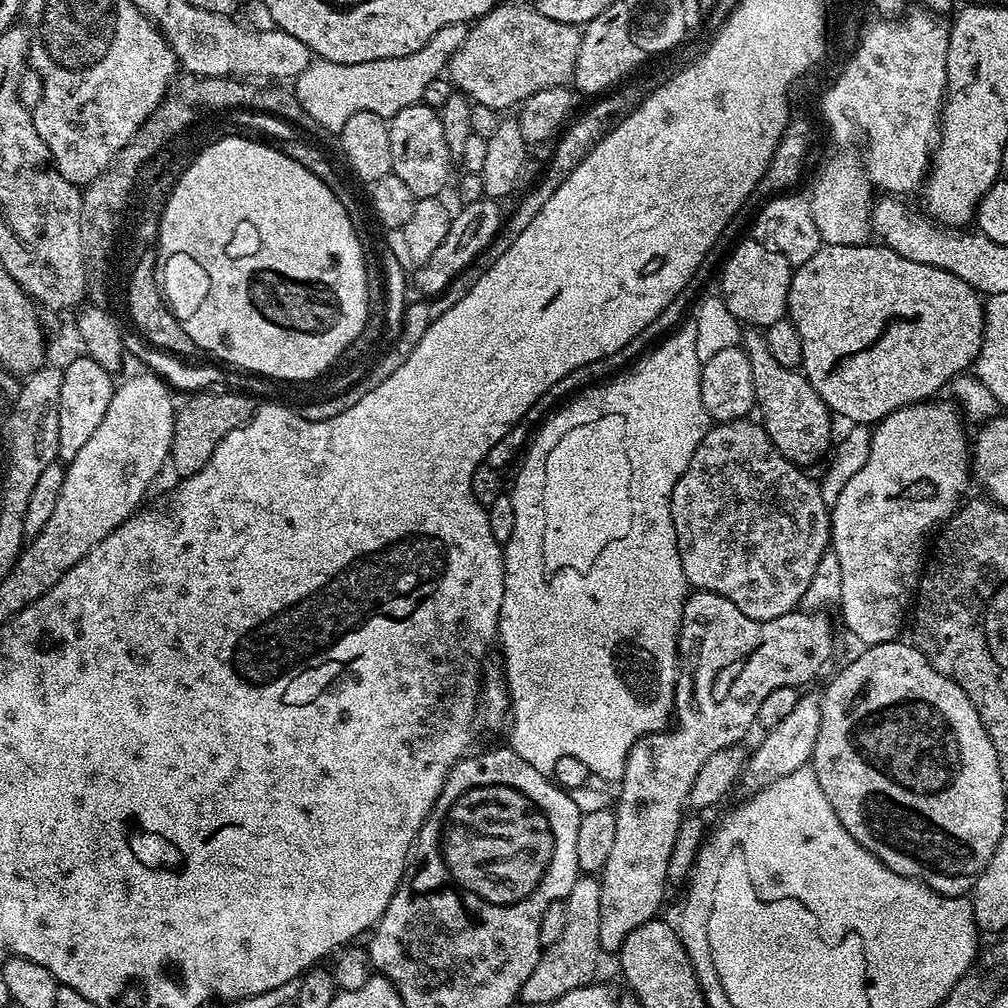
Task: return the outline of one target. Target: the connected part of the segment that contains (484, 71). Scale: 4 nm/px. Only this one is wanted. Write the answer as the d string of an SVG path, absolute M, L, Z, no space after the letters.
M500 2L467 29L464 44L448 60L446 76L473 104L490 106L500 114L503 108L515 109L538 90L567 85L578 58L580 34L577 25L554 22L554 18L546 18L546 14L534 6L523 8L520 4Z

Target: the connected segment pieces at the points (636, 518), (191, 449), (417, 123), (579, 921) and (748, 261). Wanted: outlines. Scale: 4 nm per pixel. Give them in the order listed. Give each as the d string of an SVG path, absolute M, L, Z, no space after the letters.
M684 322L671 334L665 335L651 350L645 351L631 366L623 369L615 378L583 389L575 398L569 399L561 412L553 411L535 429L516 472L516 481L511 481L510 495L514 506L514 534L502 545L504 554L504 593L500 607L500 630L498 644L504 647L504 678L508 682L508 703L512 740L510 746L522 758L530 762L534 770L551 773L558 758L579 758L593 777L618 782L624 776L626 758L630 754L628 744L628 664L636 672L660 672L660 684L668 684L668 676L678 671L678 641L680 619L690 585L684 577L682 562L676 545L676 535L670 514L670 497L678 478L686 470L698 442L708 433L710 417L702 406L700 390L700 365L698 346L694 346L696 325Z
M215 390L197 391L189 395L188 401L182 403L176 410L174 434L172 435L172 451L170 453L170 468L183 478L190 474L198 474L206 462L210 462L210 454L218 450L218 442L230 434L230 430L241 428L252 419L254 403L248 396L240 392L214 392Z
M419 102L407 105L388 120L390 130L391 175L397 176L417 200L439 197L440 191L452 176L454 157L445 132L442 130L439 111Z
M584 874L576 879L572 892L563 901L566 910L566 930L562 930L562 938L558 938L554 946L541 951L538 966L534 966L534 974L530 974L530 978L526 978L522 986L519 994L521 1001L542 1006L546 1002L554 1002L554 998L562 998L562 994L570 994L570 990L578 990L597 979L596 967L602 959L598 942L599 901L600 882L595 875Z
M745 238L719 269L718 295L724 299L726 310L730 310L741 325L767 330L774 322L785 319L793 271L793 265L788 264L782 254L762 246L757 240Z

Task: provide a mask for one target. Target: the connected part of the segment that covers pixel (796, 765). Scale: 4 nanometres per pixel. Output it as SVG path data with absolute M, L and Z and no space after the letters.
M801 695L800 701L794 706L794 710L790 710L790 714L786 714L786 718L782 718L782 722L778 722L778 726L767 729L763 733L764 737L760 740L760 745L747 757L742 773L742 788L744 784L745 793L751 794L759 792L770 782L774 782L778 778L786 778L786 774L794 774L794 770L809 767L812 755L814 754L814 742L818 742L818 726L820 725L820 696Z

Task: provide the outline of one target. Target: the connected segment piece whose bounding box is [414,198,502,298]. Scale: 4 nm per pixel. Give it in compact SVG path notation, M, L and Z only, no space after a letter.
M485 198L478 202L470 202L463 205L453 215L450 222L450 230L446 230L446 238L442 238L442 243L438 245L438 250L430 254L423 262L422 270L414 277L414 284L420 292L425 292L425 297L437 296L448 283L460 273L483 248L491 244L497 232L500 230L502 215L495 199Z

